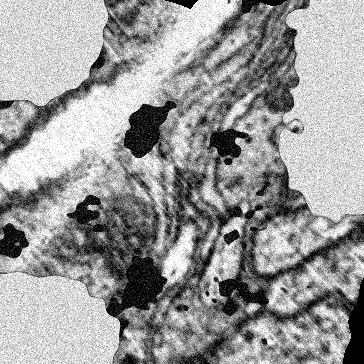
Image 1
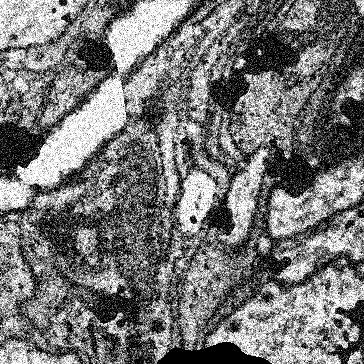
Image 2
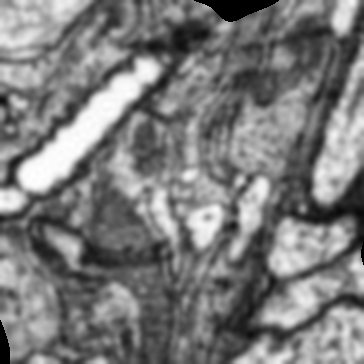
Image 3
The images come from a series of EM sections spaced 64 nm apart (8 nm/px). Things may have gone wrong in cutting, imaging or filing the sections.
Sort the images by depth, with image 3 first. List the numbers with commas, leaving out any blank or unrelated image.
3, 2, 1

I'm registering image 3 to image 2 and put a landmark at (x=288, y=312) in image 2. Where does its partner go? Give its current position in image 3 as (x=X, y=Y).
(x=297, y=350)

